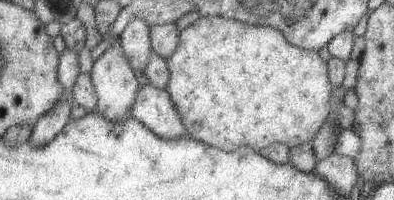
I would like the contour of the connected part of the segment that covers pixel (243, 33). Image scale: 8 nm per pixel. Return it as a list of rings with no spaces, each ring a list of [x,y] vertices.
[[[199,16],[194,23],[178,32],[177,47],[167,57],[166,65],[169,71],[169,81],[167,81],[165,91],[170,96],[173,107],[175,107],[177,115],[179,115],[183,127],[185,127],[187,137],[217,147],[225,152],[233,152],[243,145],[251,147],[252,151],[258,152],[271,143],[283,143],[289,149],[303,143],[303,141],[312,141],[317,129],[327,121],[333,111],[333,89],[329,85],[326,61],[323,61],[318,53],[313,50],[309,51],[290,45],[274,27],[251,26],[218,16]]]

